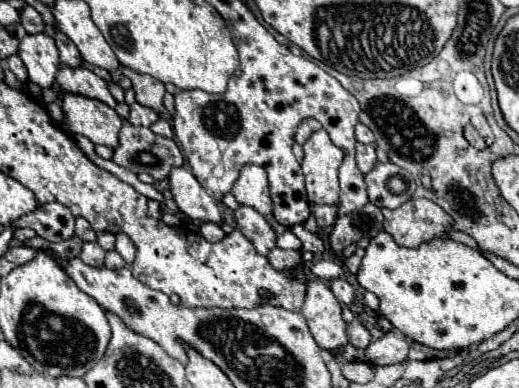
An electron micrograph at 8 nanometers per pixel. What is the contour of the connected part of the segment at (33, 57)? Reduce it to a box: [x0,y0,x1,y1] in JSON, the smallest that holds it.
[18,32,60,88]

